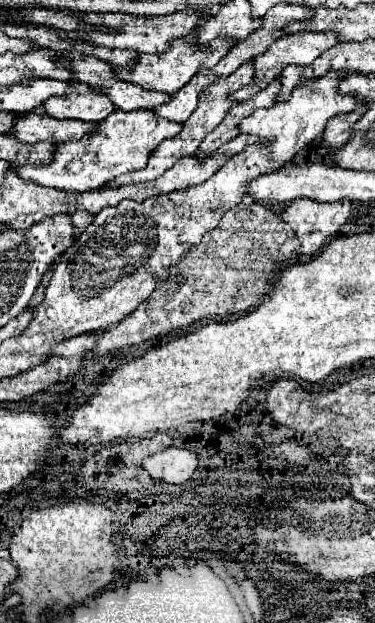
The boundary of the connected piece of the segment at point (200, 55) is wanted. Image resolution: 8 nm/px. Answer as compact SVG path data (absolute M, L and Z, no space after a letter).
M175 40L175 44L171 44L171 48L165 54L141 54L133 70L125 70L125 68L115 68L115 70L117 70L117 76L125 82L137 84L145 90L175 94L195 76L195 72L199 72L201 68L215 66L227 54L227 50L235 44L237 44L235 40L215 40L211 48L195 48L195 44L189 44L187 40Z

